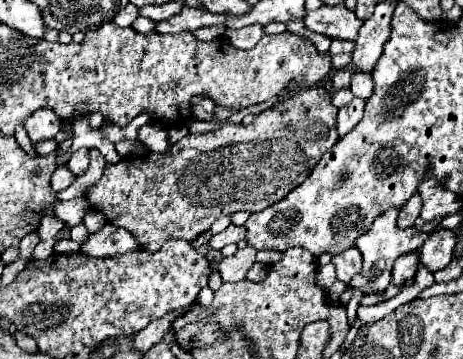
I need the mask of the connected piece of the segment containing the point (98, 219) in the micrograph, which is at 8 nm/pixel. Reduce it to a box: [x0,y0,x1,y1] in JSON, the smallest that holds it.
[84,211,106,233]

